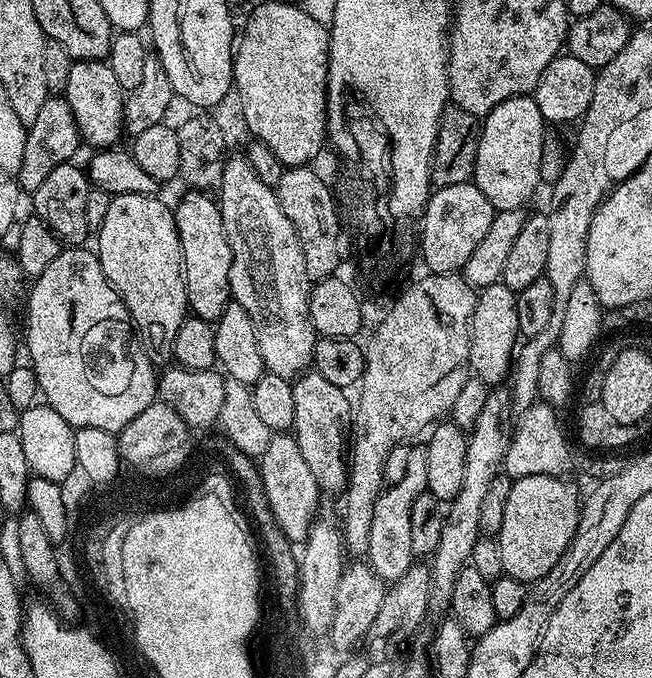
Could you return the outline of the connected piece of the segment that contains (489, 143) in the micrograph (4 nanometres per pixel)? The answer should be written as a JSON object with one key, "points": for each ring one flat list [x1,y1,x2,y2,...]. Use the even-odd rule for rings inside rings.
{"points":[[531,95,510,98,483,117,472,175,478,190,490,198,497,212,524,208,536,187,541,187,539,171,545,131,542,110,538,110,538,102]]}

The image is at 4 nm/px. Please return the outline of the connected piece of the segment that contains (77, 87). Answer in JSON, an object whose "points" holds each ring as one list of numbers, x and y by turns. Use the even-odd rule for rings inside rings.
{"points":[[73,60,70,66,69,81,62,93,68,101,76,119,80,139,85,145,93,144,93,149,108,150,120,140,125,131,124,103,125,93,114,78,114,70,104,60]]}

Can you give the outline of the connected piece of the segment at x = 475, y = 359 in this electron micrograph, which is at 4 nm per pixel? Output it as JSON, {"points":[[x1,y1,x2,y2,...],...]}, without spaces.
{"points":[[503,282,479,289,472,321,468,323,468,368,475,379,483,384,496,386,509,375,514,364,514,353,518,347,520,327,516,293]]}

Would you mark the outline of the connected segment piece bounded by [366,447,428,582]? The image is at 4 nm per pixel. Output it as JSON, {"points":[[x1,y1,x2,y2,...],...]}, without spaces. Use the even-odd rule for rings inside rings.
{"points":[[411,447,406,458,406,474,402,474,402,482,388,484,377,498,374,516,370,523,369,550,367,563,371,564,376,575,385,582,402,578,408,567,414,563,410,546,410,506,418,494,427,491,426,450,423,447]]}

